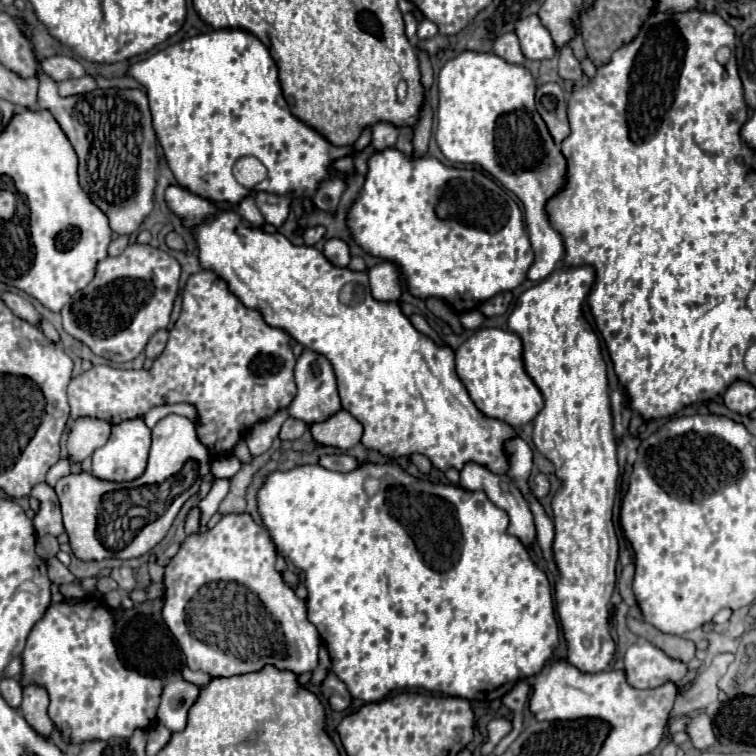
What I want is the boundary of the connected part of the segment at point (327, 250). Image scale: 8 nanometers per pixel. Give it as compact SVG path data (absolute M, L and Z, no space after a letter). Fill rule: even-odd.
M328 239L326 245L324 245L324 255L328 261L332 261L334 265L338 267L346 267L350 263L350 249L348 249L348 243L342 241L342 239Z

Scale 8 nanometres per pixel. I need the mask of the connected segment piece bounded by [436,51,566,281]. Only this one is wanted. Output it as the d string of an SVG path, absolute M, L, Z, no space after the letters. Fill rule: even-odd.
M464 51L440 69L438 89L438 147L452 163L476 163L518 195L526 209L524 219L534 251L528 279L544 279L564 257L562 237L550 227L544 205L564 187L566 161L534 107L536 83L532 73L496 53Z

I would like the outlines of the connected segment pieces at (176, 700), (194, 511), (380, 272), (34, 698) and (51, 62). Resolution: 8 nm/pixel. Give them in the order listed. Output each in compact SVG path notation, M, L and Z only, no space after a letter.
M180 675L168 677L160 701L160 713L158 721L160 725L168 727L170 731L180 731L186 725L186 715L198 697L198 687L192 683L186 683Z
M192 507L192 509L188 511L186 521L184 521L184 531L186 531L188 535L200 531L200 509L198 509L198 507Z
M382 261L372 269L368 269L368 275L370 275L372 297L376 297L378 301L400 301L402 283L394 263Z
M36 685L24 687L24 699L20 705L20 713L38 735L50 739L54 725L46 709L48 709L48 693Z
M52 55L52 57L44 57L42 59L42 69L54 79L54 81L66 81L72 77L82 77L86 71L84 67L66 55Z

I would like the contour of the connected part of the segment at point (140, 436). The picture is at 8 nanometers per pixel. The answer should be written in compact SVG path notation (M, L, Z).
M130 419L112 425L112 435L108 443L96 449L92 455L92 475L106 481L132 481L140 477L140 473L146 469L148 449L150 449L150 429L142 419Z

